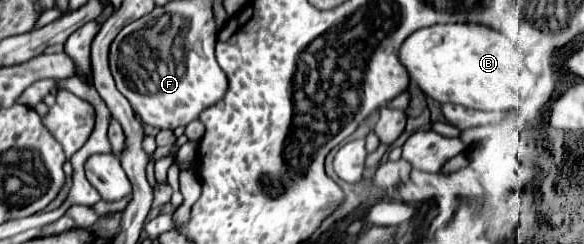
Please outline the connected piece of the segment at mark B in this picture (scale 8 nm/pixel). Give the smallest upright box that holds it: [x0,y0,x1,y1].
[398,23,536,111]

